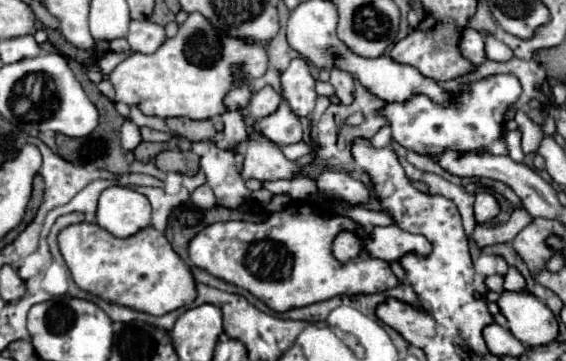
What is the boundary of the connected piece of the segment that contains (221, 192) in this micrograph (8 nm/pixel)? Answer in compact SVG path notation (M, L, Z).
M213 142L209 152L201 156L201 170L207 176L207 184L215 192L217 204L225 208L239 208L251 198L251 192L245 188L245 180L235 170L233 156L233 150L219 150Z

